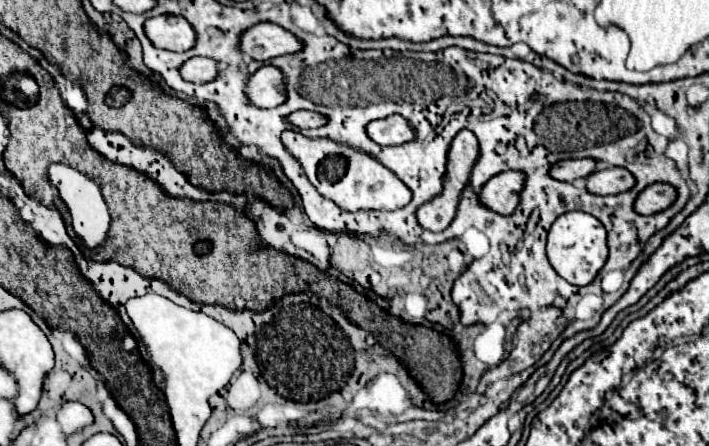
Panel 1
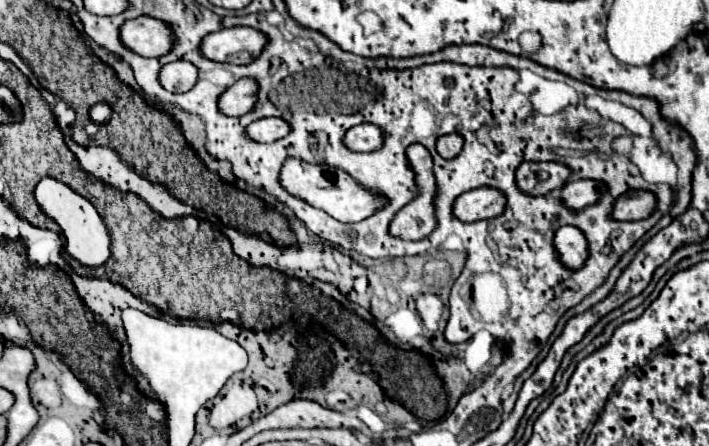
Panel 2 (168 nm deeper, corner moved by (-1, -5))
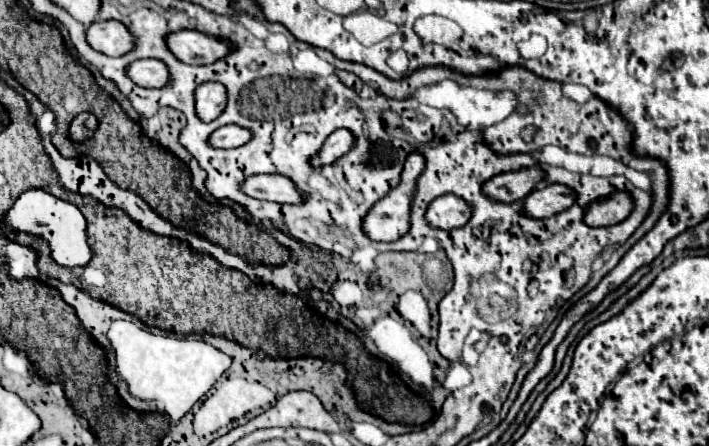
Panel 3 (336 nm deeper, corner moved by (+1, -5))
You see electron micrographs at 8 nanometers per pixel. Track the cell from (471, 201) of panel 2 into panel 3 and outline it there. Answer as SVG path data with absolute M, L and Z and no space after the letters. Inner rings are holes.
M442 195L434 199L428 207L428 223L438 229L454 229L464 227L472 217L472 207L458 195Z

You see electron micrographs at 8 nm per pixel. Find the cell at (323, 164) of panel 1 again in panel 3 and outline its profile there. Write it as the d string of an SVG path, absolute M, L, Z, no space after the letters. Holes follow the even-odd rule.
M254 175L244 181L244 193L274 203L304 203L306 195L286 175Z

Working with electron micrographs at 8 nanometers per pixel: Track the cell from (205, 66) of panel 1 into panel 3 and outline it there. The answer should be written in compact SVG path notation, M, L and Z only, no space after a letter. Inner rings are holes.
M140 59L128 67L128 75L140 87L162 89L170 83L170 69L158 59Z

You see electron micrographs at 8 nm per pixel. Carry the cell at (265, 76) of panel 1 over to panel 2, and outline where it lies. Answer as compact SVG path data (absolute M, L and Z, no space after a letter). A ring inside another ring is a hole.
M238 79L218 97L218 109L228 117L240 117L254 109L258 85L252 79Z

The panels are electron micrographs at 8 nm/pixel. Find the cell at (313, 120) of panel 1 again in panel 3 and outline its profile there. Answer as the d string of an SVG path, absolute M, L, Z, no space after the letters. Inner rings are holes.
M224 125L220 129L216 129L212 133L210 143L214 147L222 147L222 149L230 149L230 147L240 147L246 145L252 139L252 131L240 125Z

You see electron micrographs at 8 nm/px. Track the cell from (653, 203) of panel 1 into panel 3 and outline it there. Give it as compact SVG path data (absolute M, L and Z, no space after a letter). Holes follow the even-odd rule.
M618 191L592 203L588 207L584 223L588 223L590 227L610 227L622 223L632 213L632 209L634 209L632 195L628 191Z

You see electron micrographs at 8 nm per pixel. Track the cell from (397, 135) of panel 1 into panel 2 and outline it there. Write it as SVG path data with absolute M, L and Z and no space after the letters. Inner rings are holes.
M370 123L354 125L344 135L344 143L350 151L376 151L382 147L382 139L382 131Z

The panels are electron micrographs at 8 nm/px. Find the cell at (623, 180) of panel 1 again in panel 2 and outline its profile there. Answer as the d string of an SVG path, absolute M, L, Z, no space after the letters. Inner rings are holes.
M572 179L560 189L560 199L566 203L566 207L580 211L582 207L588 207L596 203L604 193L602 183L590 181L590 179Z

